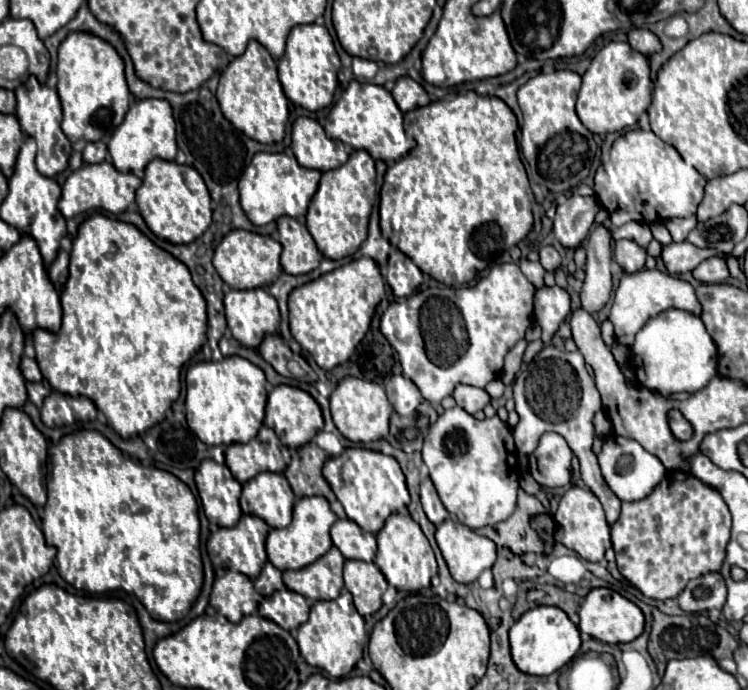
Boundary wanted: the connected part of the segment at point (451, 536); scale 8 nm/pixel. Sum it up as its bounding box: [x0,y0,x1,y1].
[436,519,496,585]

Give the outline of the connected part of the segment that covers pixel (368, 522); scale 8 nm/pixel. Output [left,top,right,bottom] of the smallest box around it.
[326,449,410,533]

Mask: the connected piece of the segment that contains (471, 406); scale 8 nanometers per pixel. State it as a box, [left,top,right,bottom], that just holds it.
[452,385,490,415]

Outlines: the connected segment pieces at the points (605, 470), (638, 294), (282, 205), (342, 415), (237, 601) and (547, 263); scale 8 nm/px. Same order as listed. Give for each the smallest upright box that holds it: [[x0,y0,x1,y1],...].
[[598,435,666,503],[610,269,702,349],[238,153,318,225],[330,377,392,443],[210,571,262,623],[540,245,562,273]]

